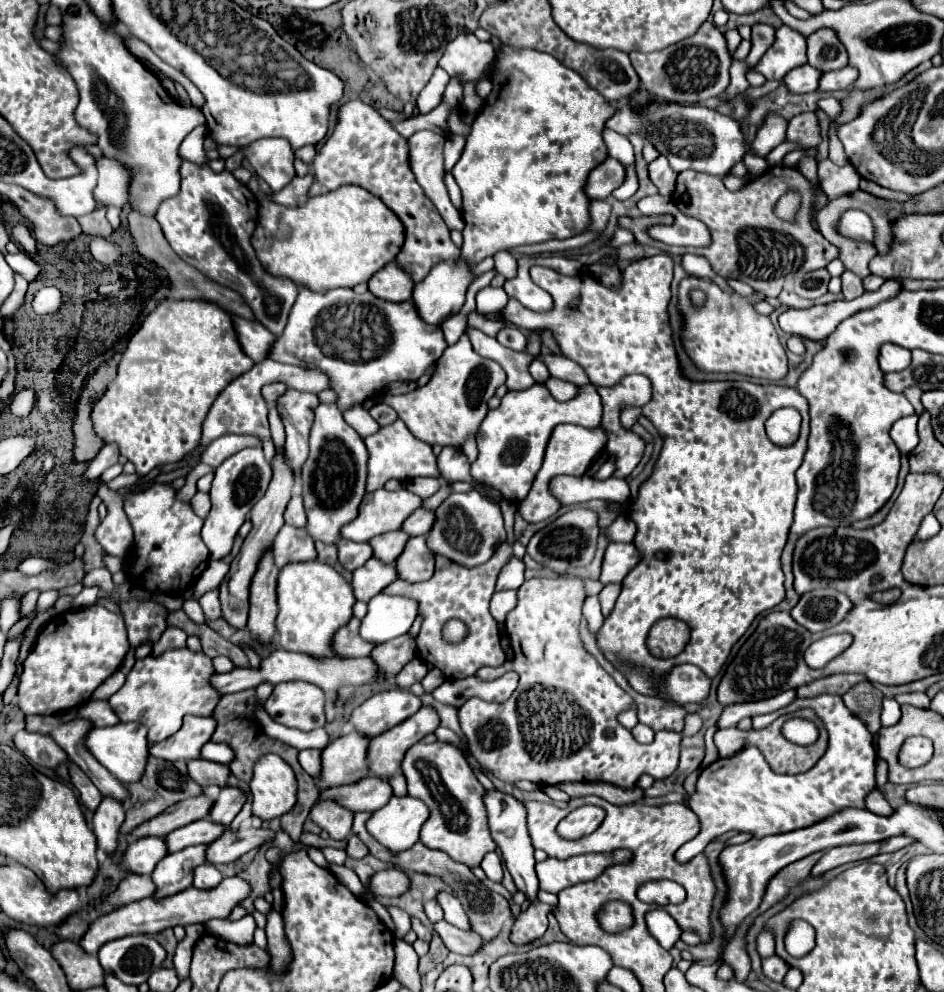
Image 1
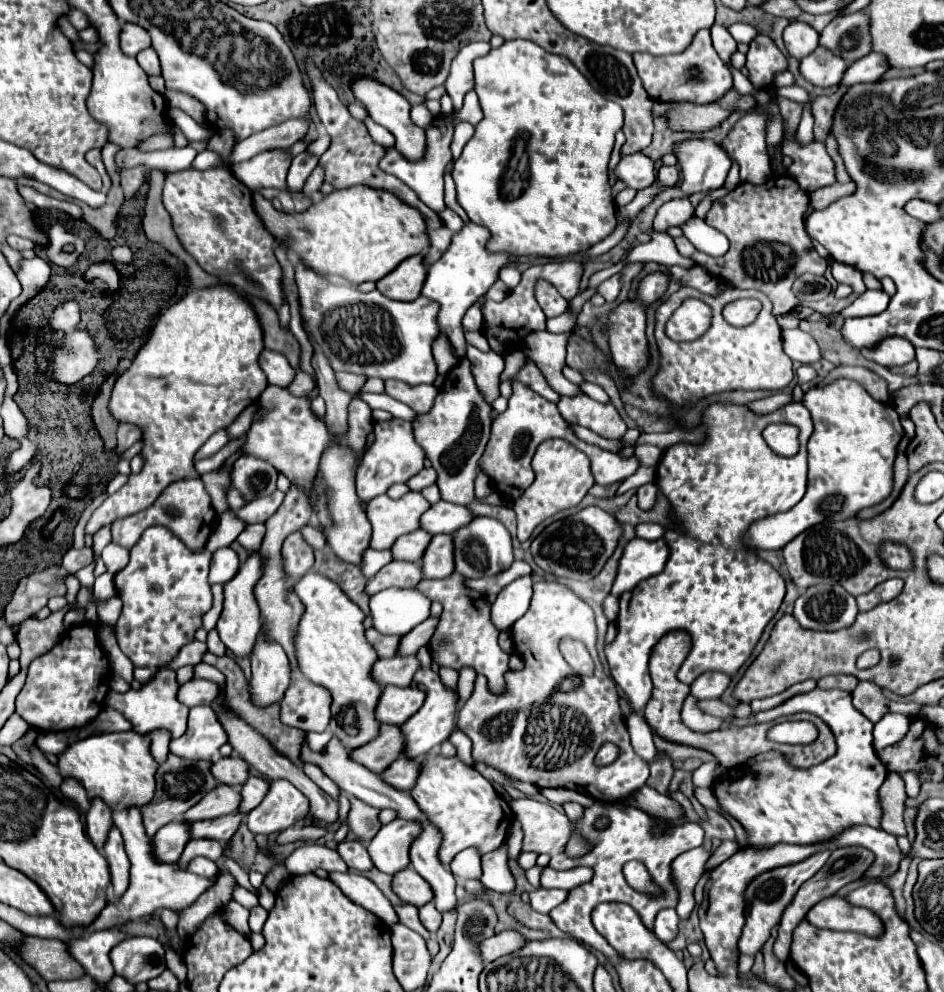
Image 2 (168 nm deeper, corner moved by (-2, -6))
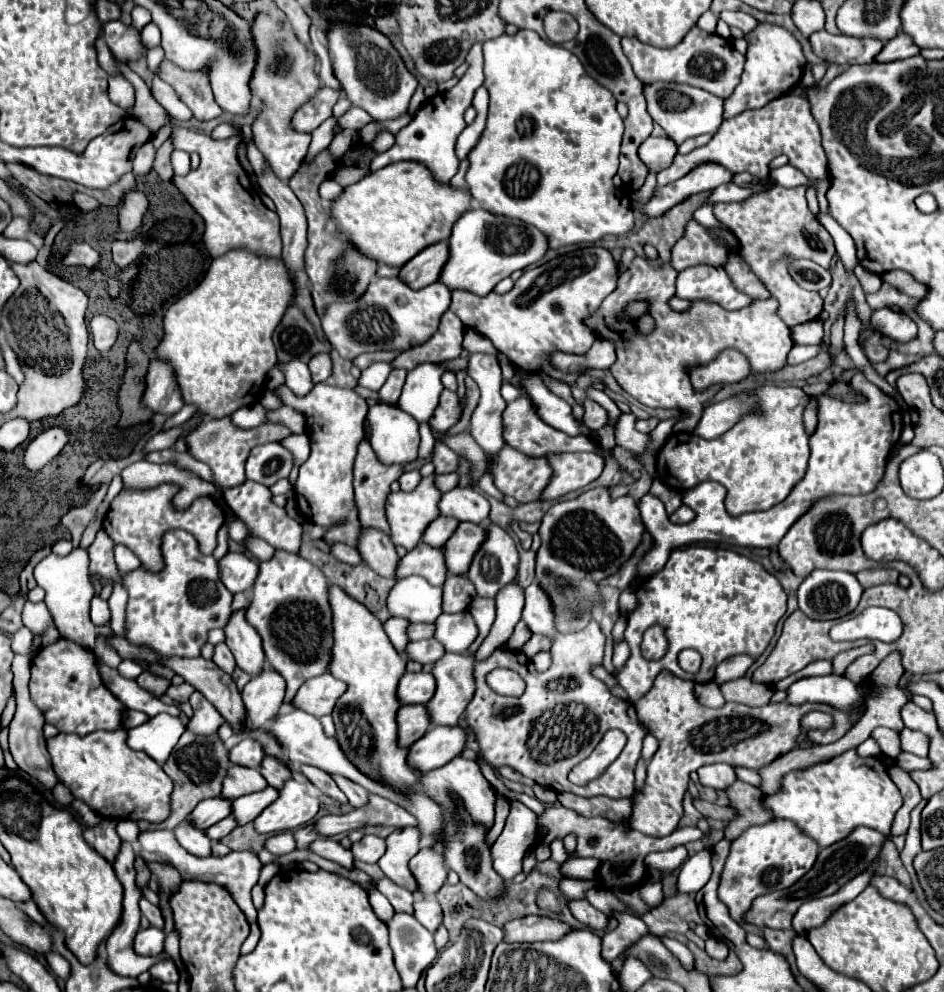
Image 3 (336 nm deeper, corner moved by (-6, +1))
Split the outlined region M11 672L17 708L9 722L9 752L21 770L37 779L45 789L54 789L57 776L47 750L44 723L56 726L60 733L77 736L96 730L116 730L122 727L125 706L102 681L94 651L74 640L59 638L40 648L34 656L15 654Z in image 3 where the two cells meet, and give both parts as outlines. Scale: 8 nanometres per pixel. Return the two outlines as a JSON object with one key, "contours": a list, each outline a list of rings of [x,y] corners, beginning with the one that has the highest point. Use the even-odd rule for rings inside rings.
{"contours":[[[[59,638],[32,656],[29,695],[31,703],[44,715],[45,722],[56,726],[60,733],[86,736],[96,730],[122,727],[124,704],[102,681],[94,651],[77,641]]],[[[15,654],[12,662],[13,691],[15,691],[17,708],[15,708],[14,716],[9,722],[9,752],[21,770],[37,779],[45,789],[54,789],[54,785],[57,783],[57,776],[52,768],[51,756],[47,750],[47,739],[44,737],[44,715],[30,701],[31,659],[32,656],[29,655]]]]}

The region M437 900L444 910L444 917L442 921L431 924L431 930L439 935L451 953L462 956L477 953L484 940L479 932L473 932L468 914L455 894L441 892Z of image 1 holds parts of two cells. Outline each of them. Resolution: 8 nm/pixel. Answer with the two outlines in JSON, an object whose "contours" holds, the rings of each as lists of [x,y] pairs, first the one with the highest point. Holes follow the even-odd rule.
{"contours":[[[[441,892],[438,894],[437,900],[444,910],[444,921],[457,929],[467,932],[473,931],[468,914],[465,913],[464,907],[461,905],[458,898],[455,897],[455,894],[452,892]]],[[[444,920],[431,924],[430,928],[439,935],[449,952],[454,954],[470,956],[477,953],[484,942],[479,932],[457,929]]]]}

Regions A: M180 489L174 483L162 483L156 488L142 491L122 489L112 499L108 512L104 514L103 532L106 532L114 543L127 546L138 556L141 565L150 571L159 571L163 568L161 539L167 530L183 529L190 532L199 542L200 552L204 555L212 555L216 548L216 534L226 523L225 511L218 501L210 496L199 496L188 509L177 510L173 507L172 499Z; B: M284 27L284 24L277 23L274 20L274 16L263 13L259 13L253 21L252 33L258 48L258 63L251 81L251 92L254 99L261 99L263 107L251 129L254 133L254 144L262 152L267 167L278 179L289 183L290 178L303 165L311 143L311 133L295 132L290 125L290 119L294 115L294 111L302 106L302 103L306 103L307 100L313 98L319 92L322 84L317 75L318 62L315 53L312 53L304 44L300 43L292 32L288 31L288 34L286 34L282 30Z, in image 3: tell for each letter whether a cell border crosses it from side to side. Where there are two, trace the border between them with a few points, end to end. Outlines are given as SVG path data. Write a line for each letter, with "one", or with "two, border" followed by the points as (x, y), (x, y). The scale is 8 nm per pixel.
A: one
B: one

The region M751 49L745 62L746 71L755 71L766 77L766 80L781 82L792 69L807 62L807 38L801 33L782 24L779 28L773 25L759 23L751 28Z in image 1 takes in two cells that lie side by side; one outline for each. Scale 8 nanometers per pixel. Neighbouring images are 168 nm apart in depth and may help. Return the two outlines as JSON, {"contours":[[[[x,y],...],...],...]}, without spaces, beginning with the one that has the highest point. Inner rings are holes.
{"contours":[[[[759,23],[751,28],[751,49],[748,53],[745,62],[746,66],[756,66],[764,54],[776,40],[777,28],[773,25]]],[[[782,24],[776,30],[776,40],[774,44],[762,54],[761,60],[756,66],[747,66],[746,71],[755,71],[761,73],[766,77],[766,80],[781,82],[784,80],[784,76],[787,75],[792,69],[800,67],[807,62],[807,38],[804,38],[801,33],[790,29],[787,25]]]]}

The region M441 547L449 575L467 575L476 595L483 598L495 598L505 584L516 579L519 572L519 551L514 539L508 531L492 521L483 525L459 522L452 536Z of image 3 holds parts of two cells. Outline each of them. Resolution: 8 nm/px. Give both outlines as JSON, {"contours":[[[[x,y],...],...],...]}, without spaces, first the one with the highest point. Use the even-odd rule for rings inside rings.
{"contours":[[[[487,521],[485,524],[485,537],[482,544],[471,560],[467,578],[474,585],[476,595],[483,598],[495,598],[500,589],[516,579],[519,572],[519,553],[514,539],[508,531],[504,530],[499,524]]],[[[459,522],[442,547],[449,575],[467,575],[471,560],[485,537],[485,524]]]]}

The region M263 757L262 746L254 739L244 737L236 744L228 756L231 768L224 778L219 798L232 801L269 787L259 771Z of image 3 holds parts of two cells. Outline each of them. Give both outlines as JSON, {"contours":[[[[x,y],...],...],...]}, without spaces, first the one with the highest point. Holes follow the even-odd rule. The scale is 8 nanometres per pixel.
{"contours":[[[[244,737],[231,749],[228,759],[231,765],[259,769],[264,755],[261,744],[254,739]]],[[[233,764],[224,778],[219,798],[232,801],[246,794],[260,792],[267,787],[269,785],[259,769]]]]}

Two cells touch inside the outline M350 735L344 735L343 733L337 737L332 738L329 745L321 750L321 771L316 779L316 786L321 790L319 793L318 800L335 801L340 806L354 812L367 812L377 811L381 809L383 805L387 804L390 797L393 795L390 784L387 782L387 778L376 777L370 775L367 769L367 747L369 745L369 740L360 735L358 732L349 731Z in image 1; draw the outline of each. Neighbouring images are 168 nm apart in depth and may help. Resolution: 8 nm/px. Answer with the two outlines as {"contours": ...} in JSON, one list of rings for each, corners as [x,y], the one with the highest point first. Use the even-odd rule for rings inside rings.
{"contours":[[[[350,730],[349,734],[332,738],[321,750],[321,771],[315,782],[318,789],[349,785],[370,775],[367,769],[369,740],[358,732]]],[[[369,775],[349,785],[323,789],[318,800],[335,801],[354,813],[371,813],[386,805],[392,795],[387,778]]]]}

